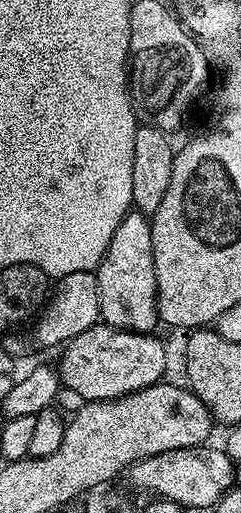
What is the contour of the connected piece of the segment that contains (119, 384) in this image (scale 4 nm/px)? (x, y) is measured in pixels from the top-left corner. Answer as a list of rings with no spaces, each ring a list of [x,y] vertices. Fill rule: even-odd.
[[[97,324],[63,344],[58,365],[59,381],[66,389],[78,392],[84,402],[105,402],[152,386],[165,377],[168,354],[155,333],[116,330]]]

